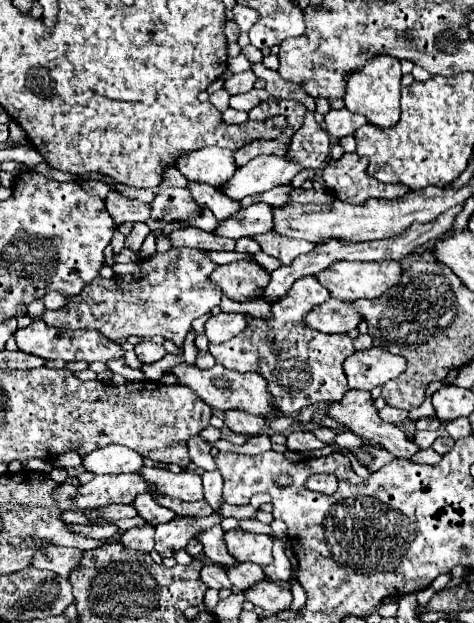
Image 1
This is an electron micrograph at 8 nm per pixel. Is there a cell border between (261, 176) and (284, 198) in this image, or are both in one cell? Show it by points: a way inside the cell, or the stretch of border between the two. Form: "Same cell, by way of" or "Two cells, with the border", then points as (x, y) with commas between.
Two cells, with the border (240, 201), (242, 201), (246, 196), (263, 194), (264, 192), (271, 190), (272, 188), (280, 187), (284, 184), (291, 184)

